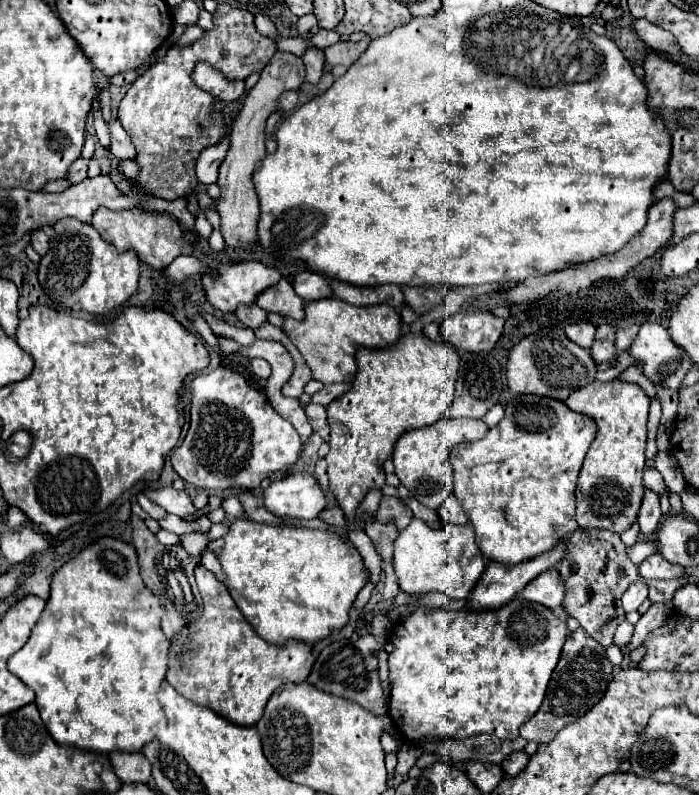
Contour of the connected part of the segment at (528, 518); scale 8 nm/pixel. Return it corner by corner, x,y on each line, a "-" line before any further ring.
517,396
507,402
503,420
491,428
481,440
465,442
451,450
455,474
455,498
475,526
475,542
489,560
505,566
527,562
543,552
553,550
561,538
577,530
575,522
575,487
583,458
595,440
597,426
585,414
569,410
563,402
539,396

